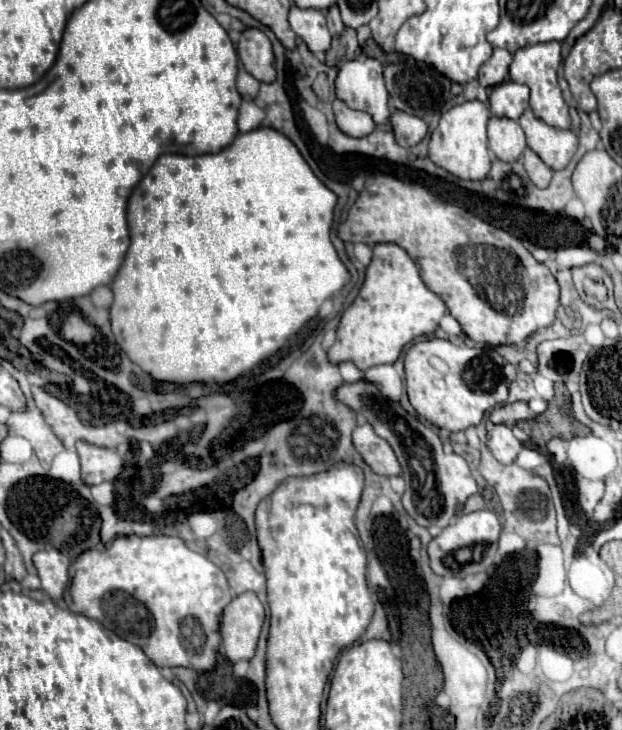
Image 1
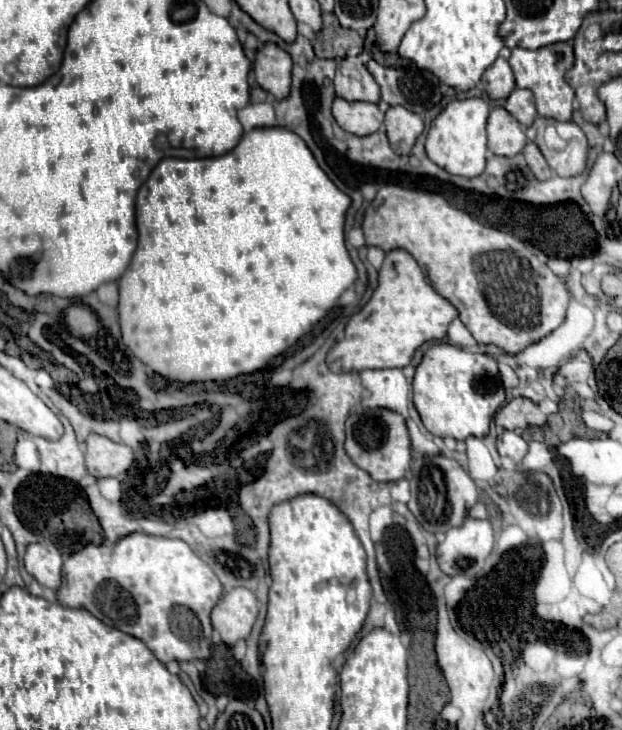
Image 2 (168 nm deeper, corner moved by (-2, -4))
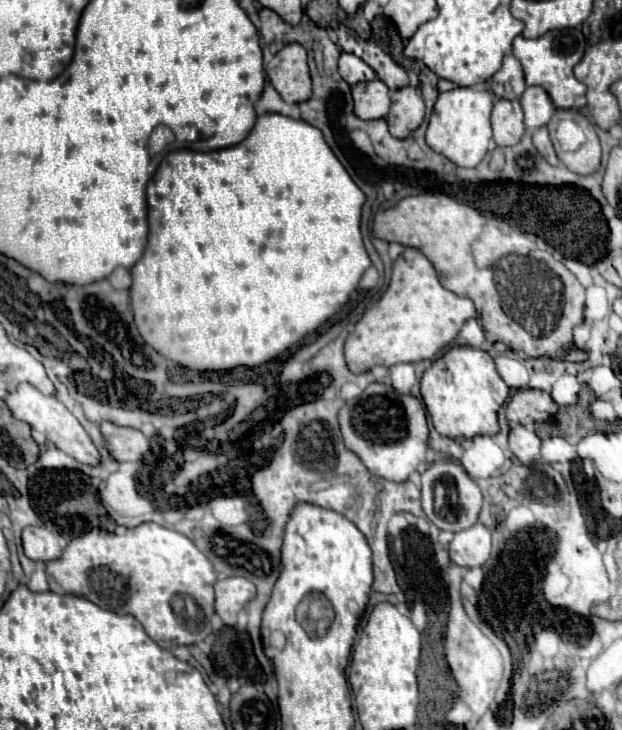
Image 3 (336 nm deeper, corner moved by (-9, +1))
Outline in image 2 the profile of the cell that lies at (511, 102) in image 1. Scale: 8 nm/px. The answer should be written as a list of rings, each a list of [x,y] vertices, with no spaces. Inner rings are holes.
[[[515,88],[515,90],[511,92],[511,96],[507,98],[505,108],[507,108],[507,112],[513,114],[513,118],[517,118],[519,124],[523,124],[523,126],[531,126],[533,120],[537,118],[537,110],[535,110],[535,102],[533,102],[533,92],[531,92],[531,90]]]

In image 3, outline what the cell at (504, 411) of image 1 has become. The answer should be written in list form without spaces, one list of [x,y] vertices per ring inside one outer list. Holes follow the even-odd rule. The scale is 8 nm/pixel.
[[[518,389],[506,405],[506,419],[510,423],[534,425],[550,421],[558,413],[558,405],[546,391],[540,389]]]

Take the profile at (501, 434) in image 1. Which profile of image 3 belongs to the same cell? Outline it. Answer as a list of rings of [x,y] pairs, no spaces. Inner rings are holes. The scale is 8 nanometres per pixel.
[[[512,425],[512,429],[510,429],[510,451],[522,463],[530,465],[540,457],[540,439],[534,431],[528,431],[524,425]]]

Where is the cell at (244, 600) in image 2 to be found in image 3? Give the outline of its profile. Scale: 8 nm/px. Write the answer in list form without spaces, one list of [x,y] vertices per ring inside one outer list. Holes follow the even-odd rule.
[[[244,577],[220,579],[214,585],[216,591],[216,613],[224,625],[234,627],[238,613],[256,597],[256,585]]]

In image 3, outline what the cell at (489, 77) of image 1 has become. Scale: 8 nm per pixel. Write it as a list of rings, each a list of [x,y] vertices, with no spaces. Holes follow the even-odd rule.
[[[506,55],[502,61],[502,69],[490,79],[490,89],[498,99],[520,99],[526,89],[522,65],[514,55]]]

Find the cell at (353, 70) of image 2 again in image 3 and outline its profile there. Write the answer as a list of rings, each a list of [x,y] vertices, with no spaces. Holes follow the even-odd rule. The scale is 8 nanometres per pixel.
[[[342,53],[342,55],[340,55],[338,71],[340,71],[342,79],[344,79],[348,85],[368,83],[368,81],[374,81],[374,79],[376,79],[374,69],[368,67],[360,57],[350,55],[350,53]]]

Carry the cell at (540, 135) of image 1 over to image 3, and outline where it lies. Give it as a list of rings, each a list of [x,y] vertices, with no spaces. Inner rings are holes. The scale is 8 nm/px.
[[[558,111],[558,117],[572,117],[576,119],[584,133],[586,133],[586,143],[580,145],[580,149],[576,151],[562,151],[560,145],[556,143],[556,153],[558,153],[558,159],[574,173],[578,175],[590,175],[594,173],[598,167],[600,167],[600,157],[602,157],[602,151],[600,151],[600,141],[598,141],[598,135],[596,135],[596,129],[588,123],[588,119],[578,113],[578,111]]]

